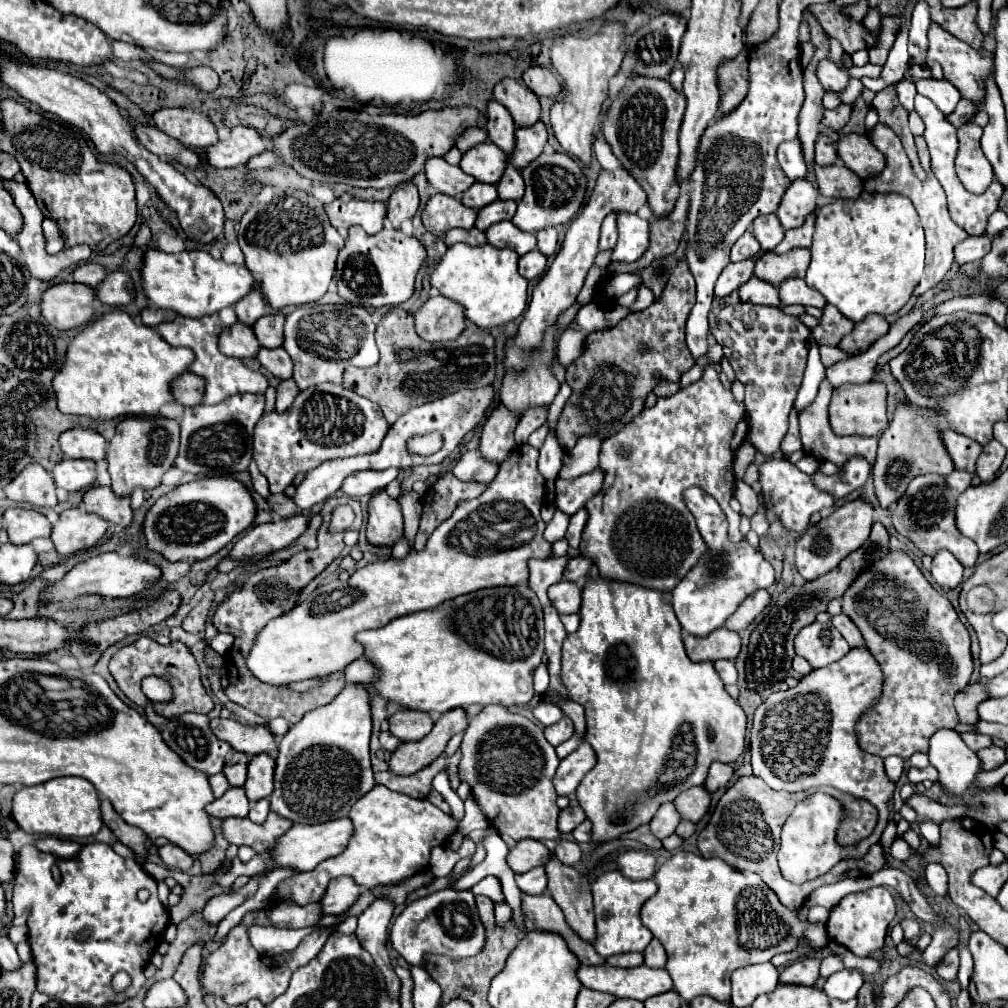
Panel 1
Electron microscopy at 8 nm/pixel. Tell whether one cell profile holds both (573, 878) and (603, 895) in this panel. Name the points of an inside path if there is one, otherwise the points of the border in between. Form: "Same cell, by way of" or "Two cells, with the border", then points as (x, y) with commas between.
Two cells, with the border (591, 881), (591, 895), (593, 898), (595, 925), (597, 932), (596, 941), (594, 942), (594, 945)

